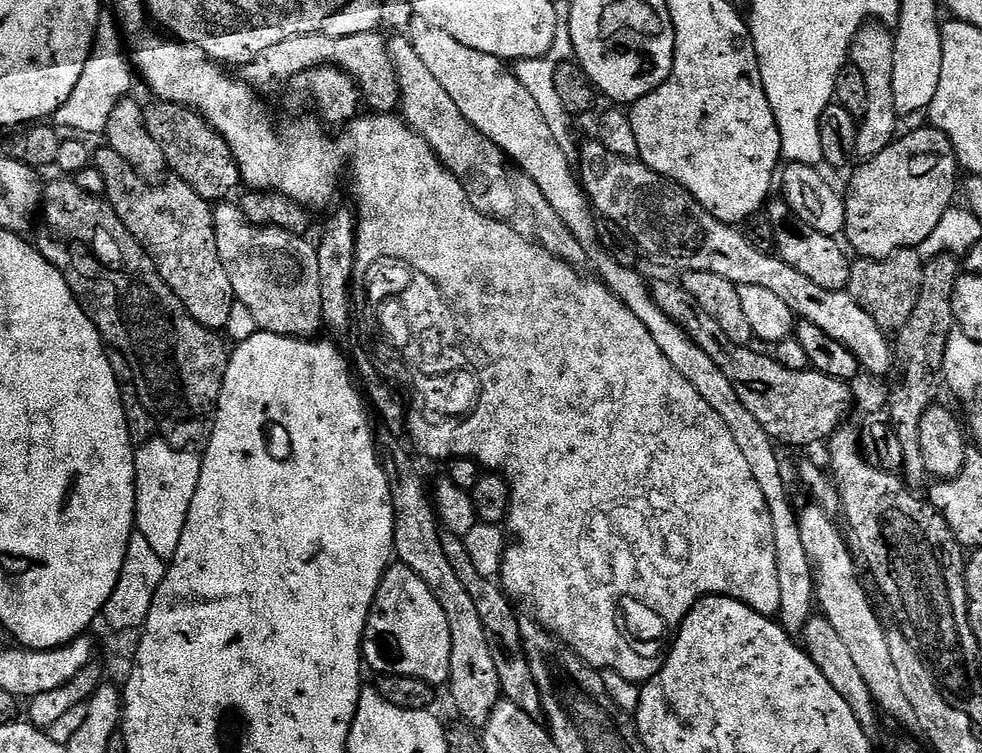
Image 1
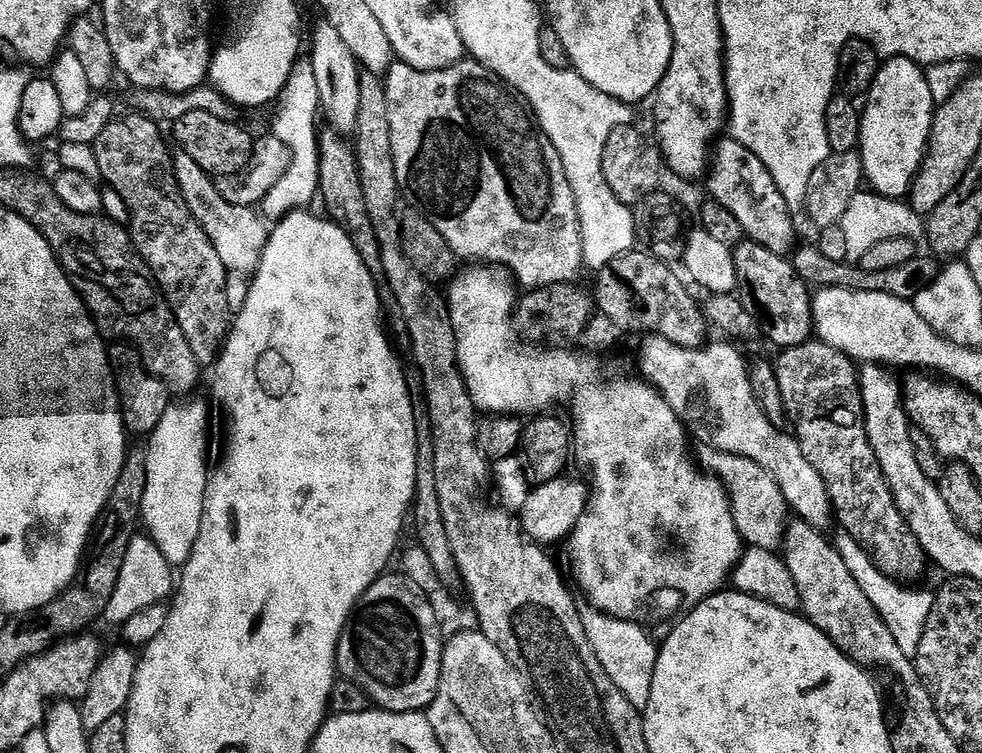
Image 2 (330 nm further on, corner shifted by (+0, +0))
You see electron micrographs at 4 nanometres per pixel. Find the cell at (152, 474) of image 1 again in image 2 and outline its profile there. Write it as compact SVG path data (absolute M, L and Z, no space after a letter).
M185 399L183 401L185 404L169 403L166 414L162 414L162 422L158 422L158 426L146 440L146 498L142 498L142 510L140 511L142 528L158 546L158 550L162 550L166 562L173 566L184 565L194 550L194 542L198 542L198 530L202 526L204 499L210 479L210 463L208 464L209 401L192 399Z

